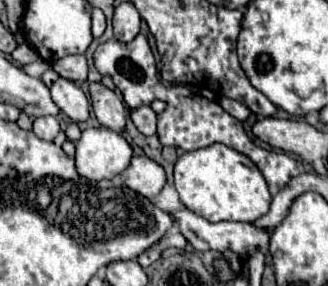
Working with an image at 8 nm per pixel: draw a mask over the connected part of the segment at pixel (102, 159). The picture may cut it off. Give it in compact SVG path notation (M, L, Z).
M105 126L83 130L75 148L77 172L91 182L115 178L131 164L133 158L133 148L127 138Z

